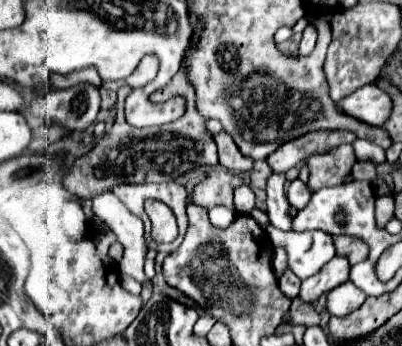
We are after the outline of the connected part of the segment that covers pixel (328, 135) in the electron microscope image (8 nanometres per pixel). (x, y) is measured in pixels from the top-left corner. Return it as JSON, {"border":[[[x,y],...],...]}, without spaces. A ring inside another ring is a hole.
{"border":[[[317,130],[307,132],[301,138],[285,142],[285,146],[277,148],[269,158],[267,164],[273,172],[287,172],[289,168],[297,166],[299,162],[307,160],[313,154],[327,152],[329,148],[335,148],[343,142],[353,142],[357,136],[345,130]]]}

